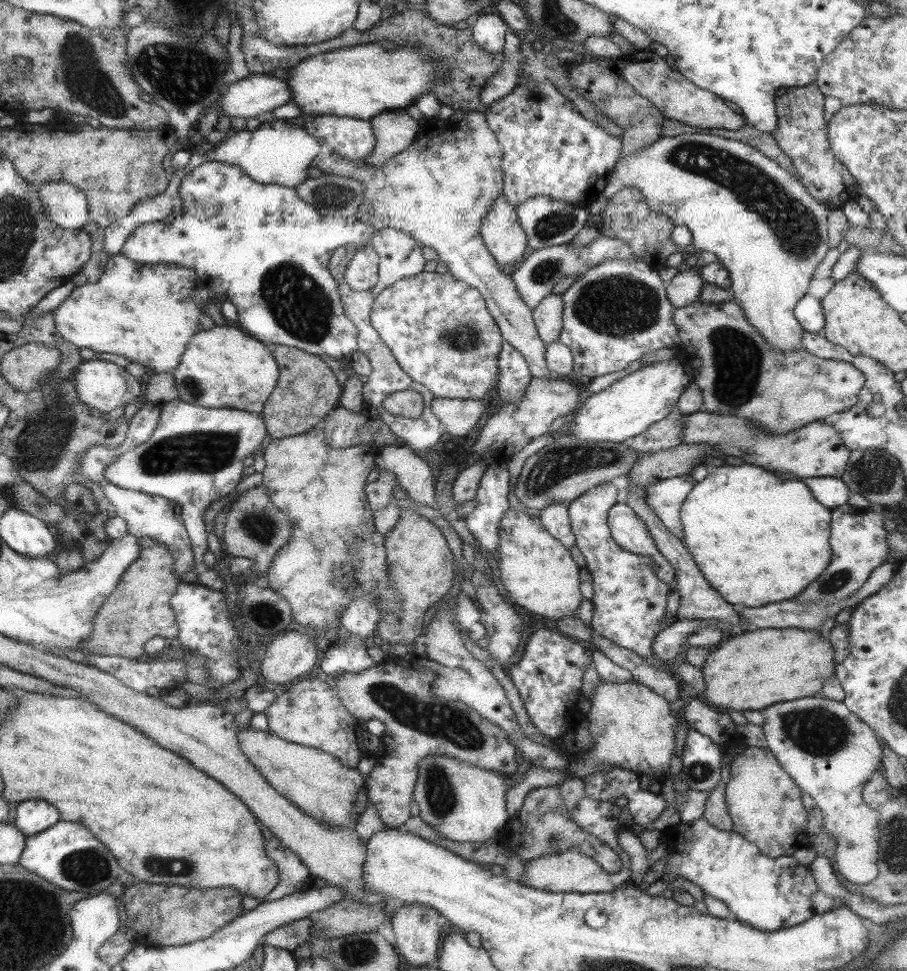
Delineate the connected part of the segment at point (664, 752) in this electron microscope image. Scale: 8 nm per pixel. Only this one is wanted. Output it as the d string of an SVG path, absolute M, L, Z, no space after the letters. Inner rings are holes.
M634 681L602 682L594 689L590 701L587 718L591 723L591 734L595 736L594 747L586 751L580 759L570 762L568 772L583 778L594 772L602 772L608 766L622 766L638 774L653 774L657 778L668 774L677 726L666 698Z

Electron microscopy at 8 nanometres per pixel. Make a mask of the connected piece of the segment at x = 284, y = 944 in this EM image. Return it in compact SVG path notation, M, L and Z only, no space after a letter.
M310 918L296 919L290 924L281 926L272 933L268 933L262 944L293 952L300 944L310 938L312 928L313 922Z

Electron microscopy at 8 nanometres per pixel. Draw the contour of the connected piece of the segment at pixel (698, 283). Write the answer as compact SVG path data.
M698 267L679 272L667 284L668 298L672 302L672 306L685 307L698 301L705 283Z

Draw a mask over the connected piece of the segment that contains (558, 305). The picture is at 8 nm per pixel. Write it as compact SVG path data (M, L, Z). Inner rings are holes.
M552 292L534 310L535 326L545 344L559 340L563 330L563 308L562 295Z

